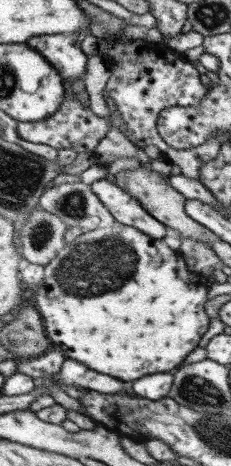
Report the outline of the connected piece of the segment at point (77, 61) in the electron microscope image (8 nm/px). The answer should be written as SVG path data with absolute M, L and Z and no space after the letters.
M87 31L71 33L71 35L47 35L31 37L26 45L40 53L62 77L63 83L69 87L73 79L82 79L86 61L89 57L79 51L79 43L83 41Z

